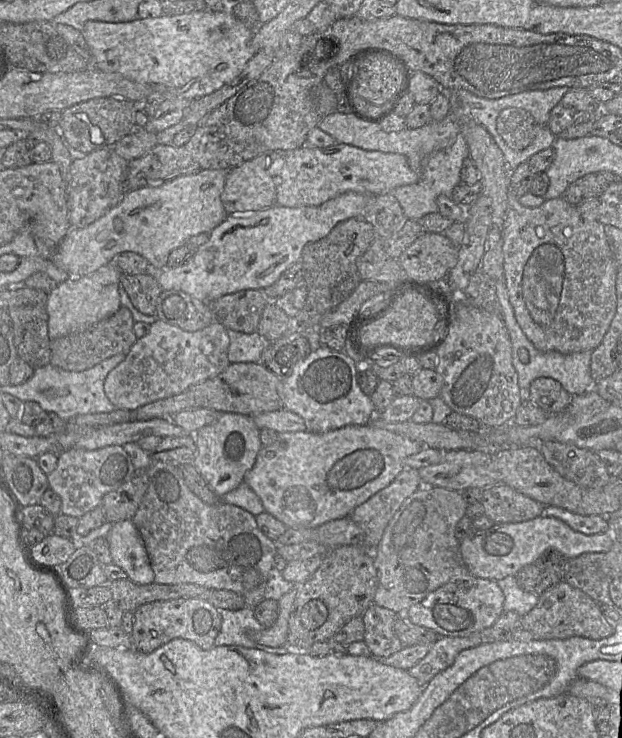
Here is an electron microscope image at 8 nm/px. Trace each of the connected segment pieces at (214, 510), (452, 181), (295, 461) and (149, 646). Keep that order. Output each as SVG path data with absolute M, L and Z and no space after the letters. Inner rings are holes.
M152 461L147 469L148 489L131 519L147 551L157 584L196 584L212 590L230 590L245 600L247 607L255 608L264 598L268 576L274 568L277 541L273 542L258 528L255 516L248 511L222 501L208 505L185 484L177 465Z
M335 111L324 117L317 127L333 136L338 143L364 150L404 155L411 168L419 174L419 180L414 184L397 187L391 194L410 220L419 220L428 214L439 212L437 197L441 194L452 195L454 188L461 182L464 160L469 157L467 141L453 114L448 114L440 121L433 120L420 128L407 127L398 132L386 132L380 124L362 120L354 113Z
M369 424L347 425L325 433L313 433L309 431L278 433L278 437L272 445L261 448L257 455L254 466L244 476L244 482L247 483L247 485L260 498L265 511L271 516L274 516L276 519L281 521L287 527L287 529L315 529L331 520L336 520L350 516L357 507L361 506L376 493L389 486L405 468L405 460L409 456L419 453L424 448L425 445L421 442L411 440L407 437L400 436L385 429L370 426Z
M200 598L155 601L141 605L134 612L133 630L130 635L133 648L142 653L151 653L172 639L182 638L209 650L221 629L221 614L208 601Z

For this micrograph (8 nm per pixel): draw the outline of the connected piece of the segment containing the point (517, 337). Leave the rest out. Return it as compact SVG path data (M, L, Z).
M504 280L495 282L497 297L502 310L502 319L505 323L513 348L513 365L518 376L521 399L529 401L529 389L531 383L540 377L553 378L571 395L581 395L591 389L595 389L595 382L591 375L592 351L562 354L555 351L543 352L535 348L520 327L513 306L508 300L508 291Z

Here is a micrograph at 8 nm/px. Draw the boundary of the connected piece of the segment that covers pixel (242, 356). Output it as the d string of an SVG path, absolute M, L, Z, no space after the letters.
M227 329L230 338L228 359L230 363L259 363L263 350L271 343L258 332L244 333Z

